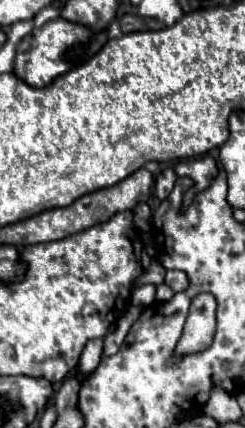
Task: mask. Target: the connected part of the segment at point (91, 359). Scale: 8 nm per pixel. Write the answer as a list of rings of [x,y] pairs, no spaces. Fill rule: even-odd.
[[[94,339],[94,341],[88,341],[82,355],[80,355],[80,373],[86,375],[86,373],[92,373],[100,359],[102,359],[102,345],[104,341],[102,339]]]

